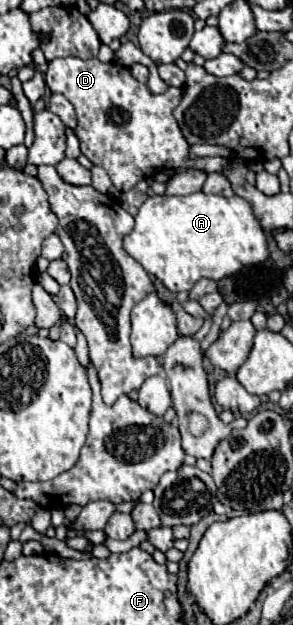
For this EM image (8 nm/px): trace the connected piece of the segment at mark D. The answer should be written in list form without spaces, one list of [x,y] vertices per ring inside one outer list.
[[[58,58],[52,60],[48,64],[48,70],[44,74],[46,86],[52,92],[60,92],[64,94],[72,106],[76,108],[76,116],[78,116],[78,128],[76,128],[76,136],[80,140],[80,148],[82,154],[102,166],[110,180],[114,182],[114,186],[120,192],[128,192],[132,190],[140,180],[144,180],[144,176],[154,176],[156,170],[162,168],[206,168],[208,172],[218,172],[226,166],[226,158],[198,158],[198,160],[190,160],[188,158],[188,142],[184,140],[176,118],[172,116],[174,108],[178,106],[180,98],[182,98],[182,88],[168,88],[162,94],[152,94],[148,90],[146,84],[140,84],[132,74],[128,66],[122,66],[118,62],[100,62],[98,58],[90,58],[90,60],[80,60],[80,58]]]

